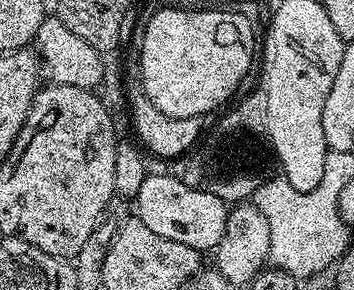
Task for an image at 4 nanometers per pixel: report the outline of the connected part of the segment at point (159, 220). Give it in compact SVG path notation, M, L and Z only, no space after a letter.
M149 174L137 191L135 216L145 223L147 230L155 230L155 234L163 234L163 238L171 238L171 242L183 242L183 246L198 250L213 250L223 238L229 208L226 201L219 199L215 194L207 194L203 190L187 186L172 174Z

